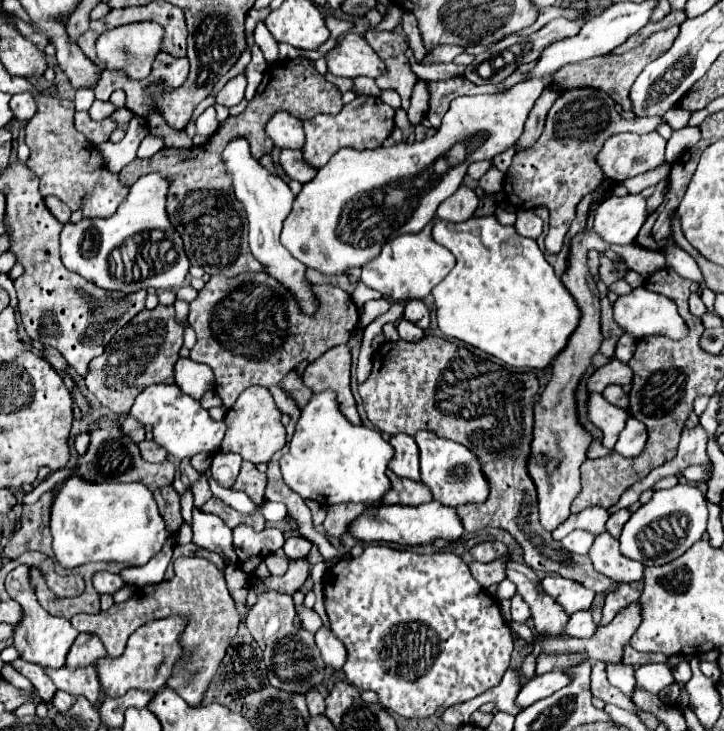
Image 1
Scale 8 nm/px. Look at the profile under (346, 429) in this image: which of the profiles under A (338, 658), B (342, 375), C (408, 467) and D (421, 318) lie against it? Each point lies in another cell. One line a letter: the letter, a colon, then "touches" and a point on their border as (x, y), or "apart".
A: apart
B: touches (338, 405)
C: touches (392, 456)
D: apart

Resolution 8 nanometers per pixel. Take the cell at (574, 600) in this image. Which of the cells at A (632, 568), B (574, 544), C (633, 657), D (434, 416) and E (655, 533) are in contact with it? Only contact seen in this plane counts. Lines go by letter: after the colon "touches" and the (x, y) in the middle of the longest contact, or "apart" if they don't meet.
A: apart
B: apart
C: apart
D: touches (571, 579)
E: apart

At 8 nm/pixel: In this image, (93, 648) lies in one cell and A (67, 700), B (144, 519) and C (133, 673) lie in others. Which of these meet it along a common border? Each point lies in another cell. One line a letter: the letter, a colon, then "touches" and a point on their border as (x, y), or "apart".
A: apart
B: apart
C: touches (100, 660)

